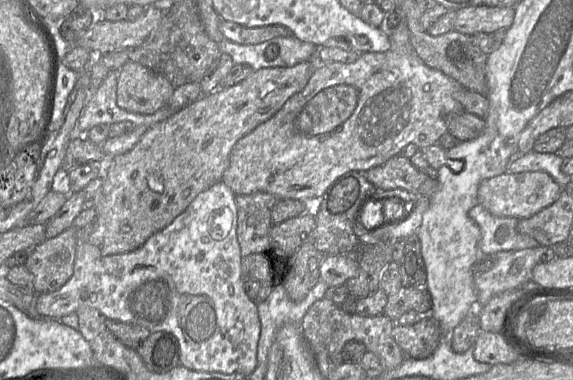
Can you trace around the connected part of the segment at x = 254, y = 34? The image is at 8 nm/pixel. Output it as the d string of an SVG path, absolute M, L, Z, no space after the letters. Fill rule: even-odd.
M220 19L220 30L226 40L242 45L260 44L275 37L293 35L289 28L280 25L249 28L222 19Z

